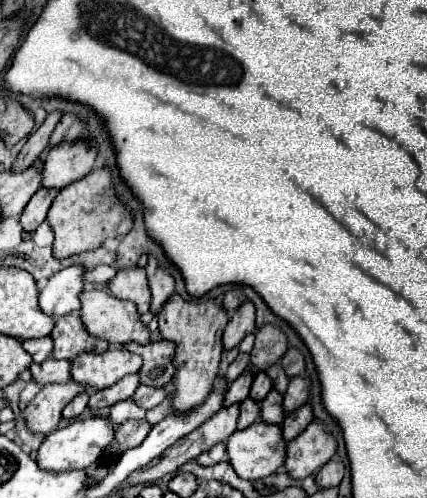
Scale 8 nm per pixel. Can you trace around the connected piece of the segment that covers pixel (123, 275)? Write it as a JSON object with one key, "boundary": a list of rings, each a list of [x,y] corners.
{"boundary":[[[144,268],[118,270],[118,274],[108,282],[108,290],[120,300],[134,302],[140,314],[146,314],[150,308],[150,288]]]}

